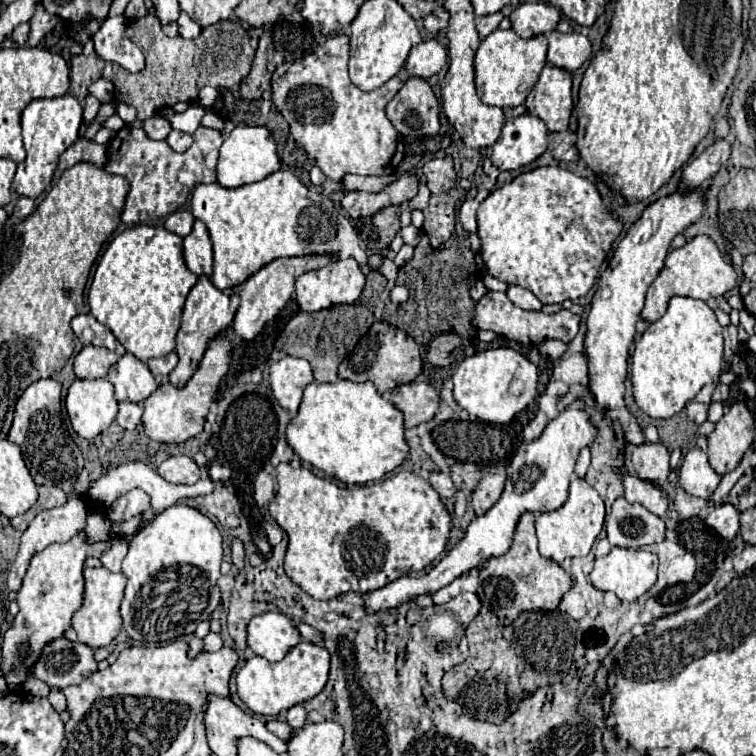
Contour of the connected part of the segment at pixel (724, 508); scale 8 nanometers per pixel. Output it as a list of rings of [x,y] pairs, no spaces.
[[[721,503],[713,507],[705,519],[705,523],[715,529],[721,537],[733,539],[739,531],[739,511],[731,503]]]

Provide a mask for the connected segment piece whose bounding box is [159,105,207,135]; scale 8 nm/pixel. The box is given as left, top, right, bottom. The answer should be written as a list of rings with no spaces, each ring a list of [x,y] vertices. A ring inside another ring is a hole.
[[[189,105],[189,109],[183,111],[183,113],[175,113],[175,111],[169,109],[169,107],[165,107],[165,109],[159,111],[159,115],[165,117],[165,119],[171,123],[173,129],[183,131],[183,133],[189,133],[189,135],[199,127],[199,123],[201,123],[201,119],[203,119],[205,113],[207,113],[207,111],[205,111],[205,107],[201,107],[201,105]]]

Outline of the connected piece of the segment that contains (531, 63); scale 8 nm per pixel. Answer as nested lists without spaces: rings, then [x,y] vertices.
[[[497,29],[485,37],[475,55],[475,87],[477,95],[485,105],[495,107],[517,107],[523,105],[529,91],[537,85],[541,69],[547,65],[547,37],[539,35],[533,39],[521,39],[513,29]]]

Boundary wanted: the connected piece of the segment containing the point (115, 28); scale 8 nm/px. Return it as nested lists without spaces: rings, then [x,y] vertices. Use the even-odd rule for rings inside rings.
[[[125,15],[107,17],[101,29],[93,35],[95,53],[103,61],[119,63],[131,73],[139,73],[145,69],[145,57],[141,49],[125,35],[127,19]]]

